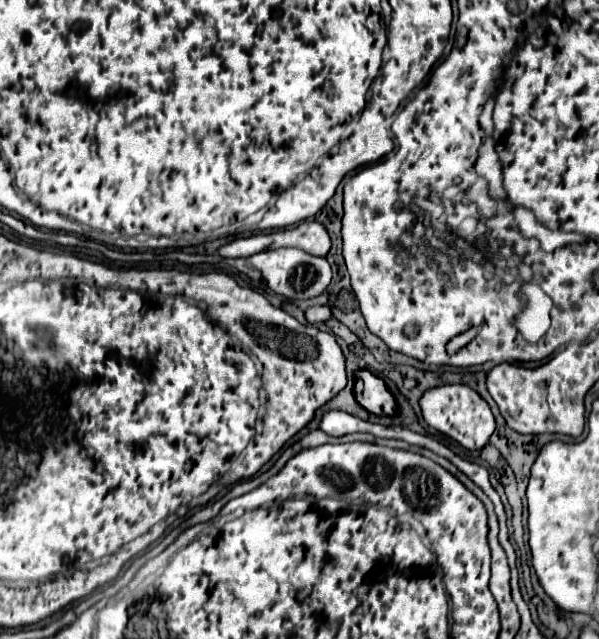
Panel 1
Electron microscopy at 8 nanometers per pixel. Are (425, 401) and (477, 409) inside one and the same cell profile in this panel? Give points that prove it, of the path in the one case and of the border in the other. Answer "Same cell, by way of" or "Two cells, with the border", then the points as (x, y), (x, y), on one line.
Same cell, by way of (461, 388), (477, 401)

